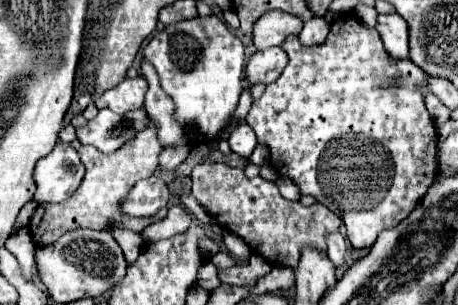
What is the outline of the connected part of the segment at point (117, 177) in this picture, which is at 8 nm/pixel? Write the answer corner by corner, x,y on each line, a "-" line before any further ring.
149,120
149,126
141,130
135,138
125,142
117,152
113,154
103,154
97,148
91,145
82,145
79,150
79,156
85,166
85,178
77,192
69,196
61,204
41,204
33,218
29,228
33,230
33,240
39,246
47,246
55,242
59,236
63,236
67,230
73,228
91,228
91,230
107,230
115,220
121,220
123,226
141,232
145,226
149,226
155,218
129,218
121,212
121,198
127,196
127,192
133,188
137,180
149,178
155,174
159,168
159,154
163,146
157,142
157,126
153,126
153,120

